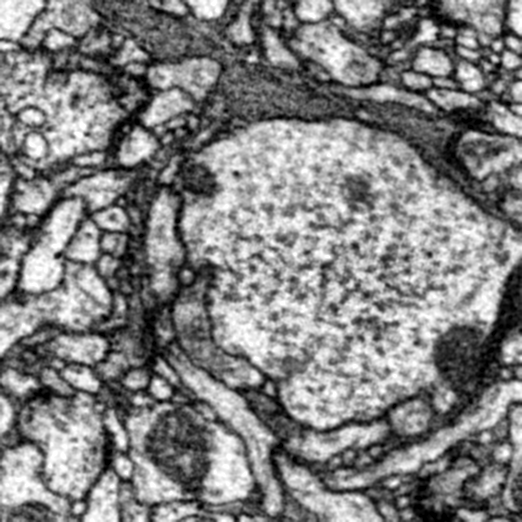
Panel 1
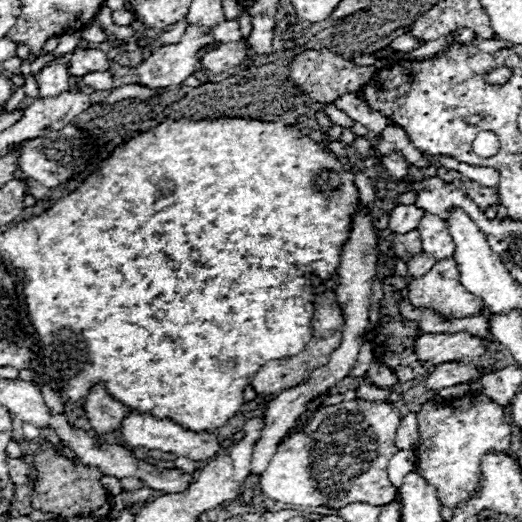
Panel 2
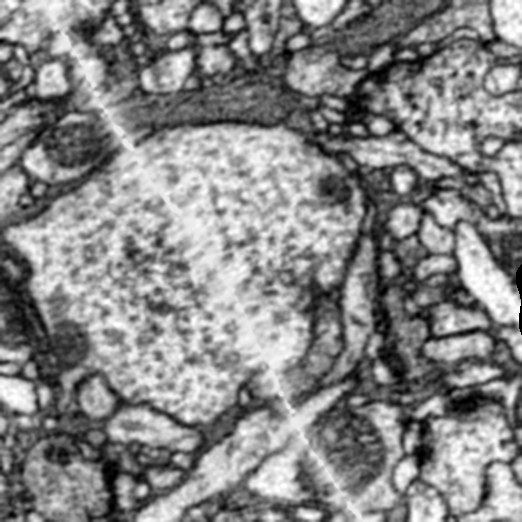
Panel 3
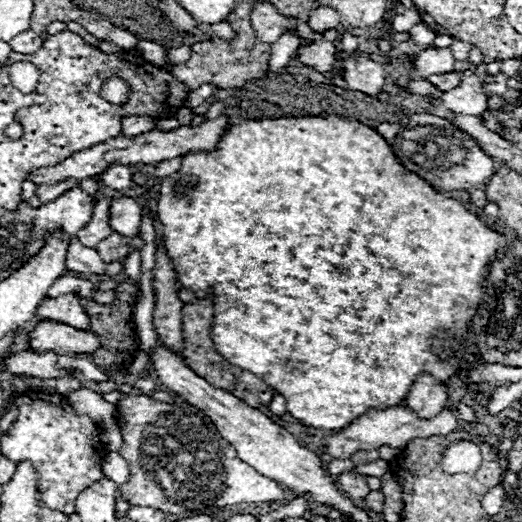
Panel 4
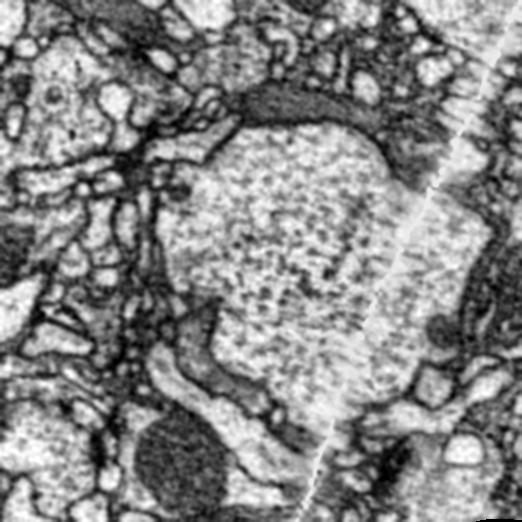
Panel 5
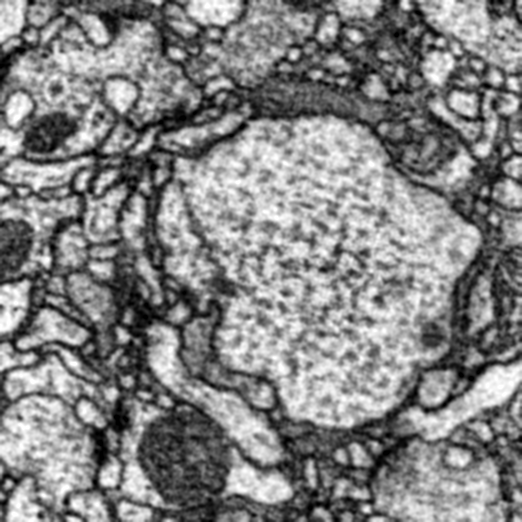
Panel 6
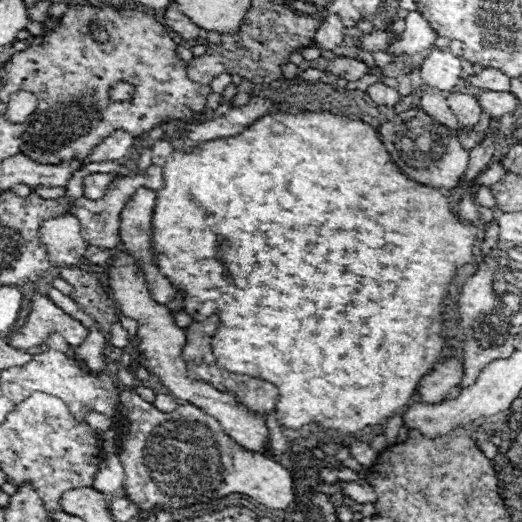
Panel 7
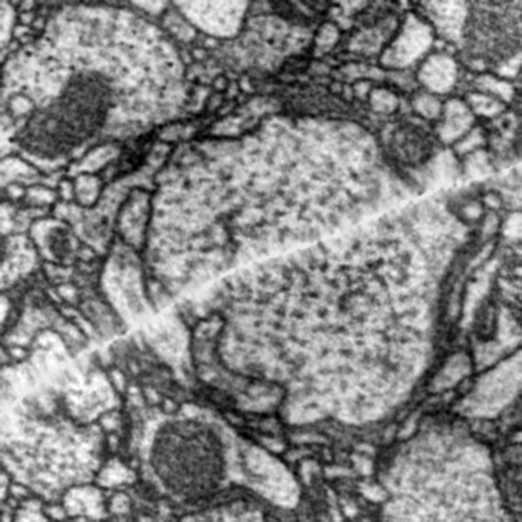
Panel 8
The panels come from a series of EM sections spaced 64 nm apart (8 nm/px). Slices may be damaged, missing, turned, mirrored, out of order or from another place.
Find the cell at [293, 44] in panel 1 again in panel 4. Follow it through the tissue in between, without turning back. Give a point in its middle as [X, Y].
[363, 75]

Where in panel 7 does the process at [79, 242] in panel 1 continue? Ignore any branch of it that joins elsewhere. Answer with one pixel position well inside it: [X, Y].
[100, 220]

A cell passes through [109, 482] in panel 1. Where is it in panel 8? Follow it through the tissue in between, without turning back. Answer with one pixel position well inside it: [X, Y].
[89, 502]

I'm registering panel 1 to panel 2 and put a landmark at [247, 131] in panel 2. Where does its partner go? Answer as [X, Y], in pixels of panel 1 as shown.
[274, 131]

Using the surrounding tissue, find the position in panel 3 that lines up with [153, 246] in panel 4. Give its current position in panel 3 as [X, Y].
[371, 251]

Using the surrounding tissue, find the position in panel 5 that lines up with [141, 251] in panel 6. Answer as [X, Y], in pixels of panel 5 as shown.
[138, 258]

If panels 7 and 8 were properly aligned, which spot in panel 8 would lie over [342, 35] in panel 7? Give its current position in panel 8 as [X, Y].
[337, 37]

